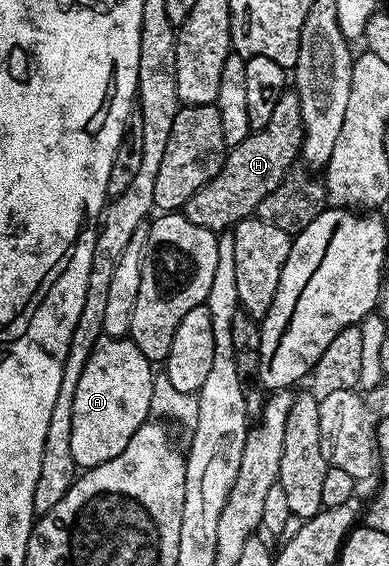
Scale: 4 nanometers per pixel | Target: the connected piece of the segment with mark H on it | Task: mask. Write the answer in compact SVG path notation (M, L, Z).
M286 90L275 102L275 111L267 126L253 130L245 141L228 149L223 166L207 186L195 190L187 198L183 214L195 226L221 234L232 229L241 220L250 219L256 213L259 202L283 182L290 168L298 163L301 154L303 135L303 114L299 110L299 98L296 91Z

